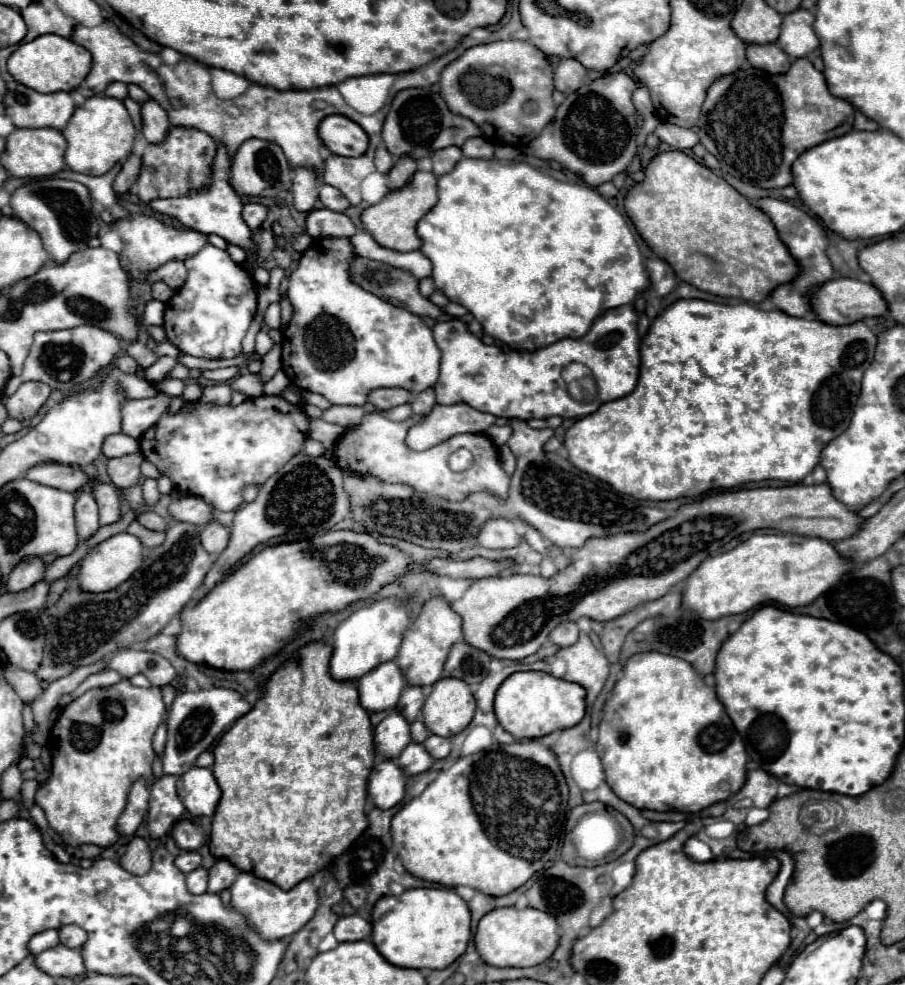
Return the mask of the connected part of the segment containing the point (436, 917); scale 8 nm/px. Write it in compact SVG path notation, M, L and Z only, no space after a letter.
M427 887L407 889L401 895L387 895L377 901L371 913L373 945L397 967L445 969L457 961L471 941L471 911L455 889Z

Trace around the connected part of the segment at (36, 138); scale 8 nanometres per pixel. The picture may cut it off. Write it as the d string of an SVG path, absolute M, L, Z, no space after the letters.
M43 127L43 129L15 129L7 137L7 147L1 155L3 167L19 179L39 179L39 177L51 177L65 169L63 153L65 153L67 141L61 135L61 131Z

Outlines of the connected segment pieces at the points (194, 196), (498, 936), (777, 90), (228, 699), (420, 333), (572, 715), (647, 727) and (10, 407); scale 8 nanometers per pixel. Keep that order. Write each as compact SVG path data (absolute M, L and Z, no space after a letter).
M223 147L217 149L215 161L213 161L213 179L209 189L203 189L199 193L191 193L187 197L177 197L177 199L155 199L151 201L151 209L157 215L167 215L173 217L181 223L181 227L191 229L191 231L199 231L203 235L219 235L223 237L227 243L237 245L241 249L247 251L247 263L251 263L253 267L257 265L257 247L253 241L253 233L251 229L245 225L245 221L241 219L241 209L243 209L243 195L235 193L235 189L229 183L229 157L227 151Z
M499 907L489 911L477 927L475 947L481 959L493 967L533 967L547 961L559 945L559 925L547 911L535 911L533 907L515 909Z
M797 59L785 75L767 75L757 69L747 69L717 79L709 87L697 127L699 141L719 159L725 173L763 189L779 189L791 185L791 163L803 151L853 129L853 107L829 93L823 73L819 73L807 59Z
M211 687L201 691L181 691L181 695L175 697L173 707L167 717L167 745L163 751L163 773L167 775L183 775L187 767L195 763L195 759L211 749L217 739L247 711L251 711L251 703L233 689L225 687Z
M325 237L325 239L315 239L311 243L311 247L307 251L303 251L301 259L299 259L299 267L297 271L293 271L289 275L289 287L287 287L287 295L289 301L295 309L291 323L287 325L287 329L283 331L283 371L287 373L287 377L291 379L291 383L299 389L307 389L313 393L323 395L325 399L329 399L333 405L365 405L367 403L367 393L379 387L403 387L411 393L421 393L429 387L435 387L437 377L439 377L439 365L441 365L441 351L433 341L431 329L427 327L427 323L423 321L423 317L419 315L411 315L411 311L403 309L403 307L393 307L391 303L387 303L385 299L379 299L377 295L371 295L369 291L363 291L363 287L359 287L357 283L353 283L351 279L351 259L355 259L355 251L353 245L347 237Z
M525 671L507 677L495 695L495 715L515 739L539 739L553 731L577 725L585 715L585 691L579 683L557 679L541 671Z
M655 651L633 655L627 661L623 677L617 681L603 709L597 753L613 793L637 809L697 813L735 795L747 779L747 751L743 739L739 731L735 731L729 715L725 715L715 687L709 687L691 663Z
M27 381L21 383L21 387L17 389L17 393L13 393L11 397L3 397L9 417L25 421L35 417L35 413L45 405L47 397L51 395L51 387L47 387L45 383L39 381Z

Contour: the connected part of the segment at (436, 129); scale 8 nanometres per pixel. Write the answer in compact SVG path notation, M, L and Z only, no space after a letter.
M403 89L393 99L393 105L389 109L389 115L383 125L383 141L387 145L387 151L395 157L413 157L415 161L423 157L435 155L439 149L457 145L461 147L467 139L479 137L481 131L477 125L473 125L469 119L459 117L451 113L441 99L439 93L429 89Z

